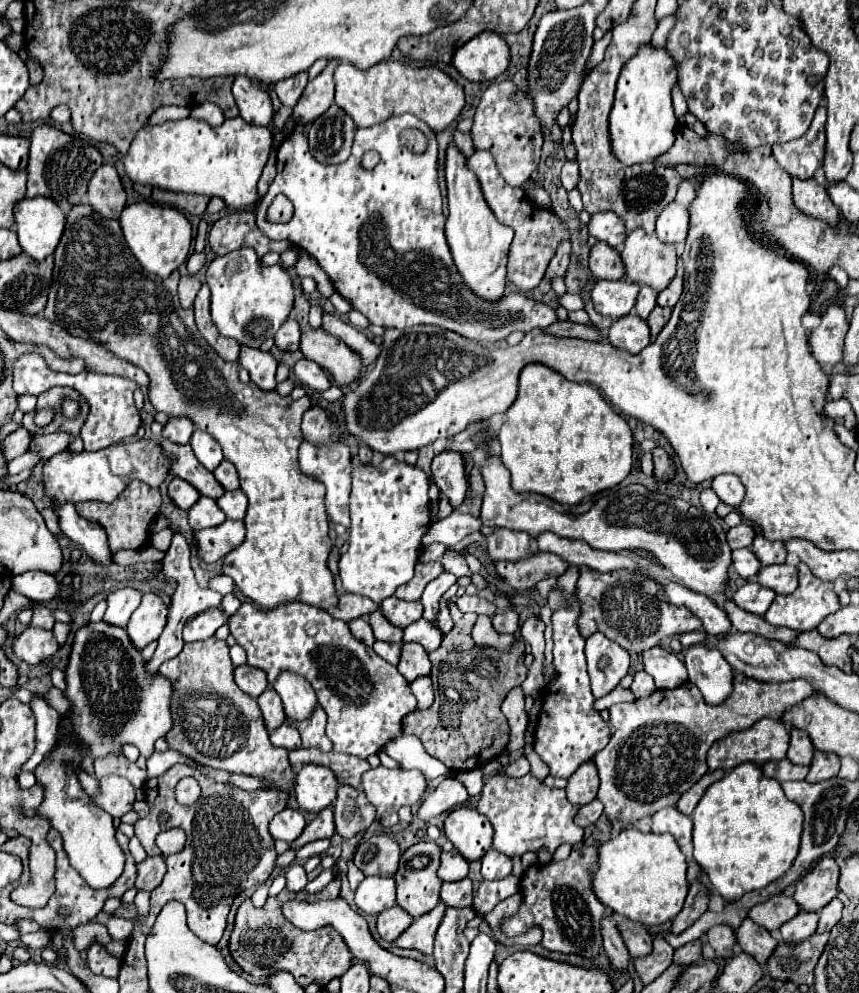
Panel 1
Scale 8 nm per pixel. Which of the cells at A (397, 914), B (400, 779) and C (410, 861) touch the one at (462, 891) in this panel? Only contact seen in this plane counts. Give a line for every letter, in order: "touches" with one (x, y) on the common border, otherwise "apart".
A: apart
B: apart
C: touches (439, 891)

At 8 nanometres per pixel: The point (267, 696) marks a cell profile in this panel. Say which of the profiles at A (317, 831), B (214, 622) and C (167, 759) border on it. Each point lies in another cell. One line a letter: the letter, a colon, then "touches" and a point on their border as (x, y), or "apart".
A: apart
B: apart
C: apart

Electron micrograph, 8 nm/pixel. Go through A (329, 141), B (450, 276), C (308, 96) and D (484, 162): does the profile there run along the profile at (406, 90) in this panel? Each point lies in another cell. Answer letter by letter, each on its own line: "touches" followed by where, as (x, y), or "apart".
A: touches (346, 114)
B: touches (401, 114)
C: touches (334, 82)
D: apart

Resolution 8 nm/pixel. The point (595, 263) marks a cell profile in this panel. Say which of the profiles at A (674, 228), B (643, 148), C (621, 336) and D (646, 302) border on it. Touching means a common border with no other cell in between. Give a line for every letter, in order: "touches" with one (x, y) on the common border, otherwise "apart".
A: apart
B: apart
C: apart
D: apart

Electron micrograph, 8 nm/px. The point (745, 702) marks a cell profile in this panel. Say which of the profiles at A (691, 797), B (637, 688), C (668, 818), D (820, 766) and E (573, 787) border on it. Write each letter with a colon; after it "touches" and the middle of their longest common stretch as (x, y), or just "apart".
A: touches (691, 786)
B: touches (646, 695)
C: touches (663, 808)
D: apart
E: touches (598, 777)

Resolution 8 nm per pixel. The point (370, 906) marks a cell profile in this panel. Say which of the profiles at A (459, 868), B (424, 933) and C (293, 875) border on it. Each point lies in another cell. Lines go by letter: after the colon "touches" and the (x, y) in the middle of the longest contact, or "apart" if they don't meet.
A: apart
B: apart
C: apart

